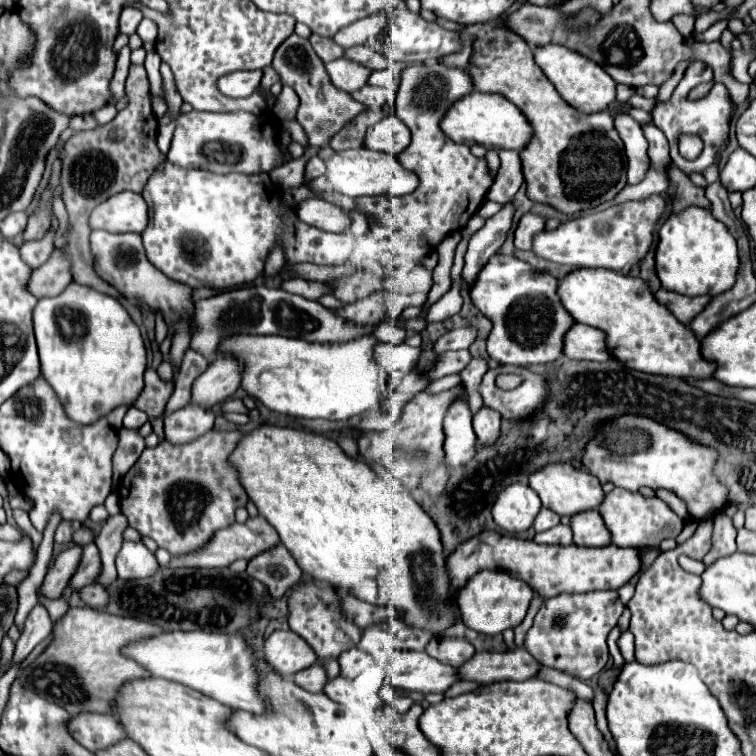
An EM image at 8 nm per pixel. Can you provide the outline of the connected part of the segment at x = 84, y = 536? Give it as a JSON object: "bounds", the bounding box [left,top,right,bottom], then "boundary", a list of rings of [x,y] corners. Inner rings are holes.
{"bounds":[74,524,94,546],"boundary":[[[86,524],[74,532],[74,544],[80,544],[80,546],[88,546],[94,542],[94,530],[90,530]]]}

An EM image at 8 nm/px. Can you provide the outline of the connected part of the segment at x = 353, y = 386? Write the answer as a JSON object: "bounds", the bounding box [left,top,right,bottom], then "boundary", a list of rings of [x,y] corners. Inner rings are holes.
{"bounds":[216,336,386,422],"boundary":[[[232,336],[232,340],[224,340],[224,344],[220,344],[220,352],[216,354],[228,356],[228,352],[232,352],[236,360],[244,362],[244,382],[240,382],[240,386],[272,412],[296,418],[326,418],[344,422],[364,410],[380,406],[386,378],[384,370],[374,362],[374,344],[376,340],[372,336],[362,336],[344,344],[318,344],[284,336]]]}

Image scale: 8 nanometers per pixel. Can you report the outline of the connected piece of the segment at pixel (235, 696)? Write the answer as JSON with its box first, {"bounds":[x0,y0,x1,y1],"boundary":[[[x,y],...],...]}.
{"bounds":[124,632,266,712],"boundary":[[[160,632],[160,636],[126,644],[124,656],[136,660],[152,676],[184,684],[230,708],[250,712],[266,710],[266,702],[256,690],[258,672],[254,666],[254,656],[240,636],[218,632]]]}

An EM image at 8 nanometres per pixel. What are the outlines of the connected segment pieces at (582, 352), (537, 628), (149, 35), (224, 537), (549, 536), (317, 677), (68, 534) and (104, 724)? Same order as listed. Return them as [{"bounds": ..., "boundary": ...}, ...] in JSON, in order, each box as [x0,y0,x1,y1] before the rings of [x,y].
[{"bounds":[564,324,610,360],"boundary":[[[574,324],[564,334],[564,356],[572,360],[610,360],[604,332],[592,326]]]},{"bounds":[526,590,624,680],"boundary":[[[614,590],[586,592],[586,594],[564,594],[546,600],[534,618],[534,626],[526,636],[526,650],[544,666],[568,672],[576,678],[588,680],[600,674],[610,658],[606,638],[608,632],[618,624],[624,604],[618,600]]]},{"bounds":[138,18,158,40],"boundary":[[[144,18],[144,20],[140,22],[140,26],[138,26],[138,36],[140,36],[142,40],[156,40],[156,36],[158,36],[158,26],[156,26],[152,20]]]},{"bounds":[168,516,278,568],"boundary":[[[256,516],[256,518],[250,518],[246,524],[238,524],[234,522],[232,526],[224,528],[224,530],[218,530],[214,534],[214,538],[198,552],[194,554],[186,554],[186,556],[178,556],[178,558],[172,558],[172,562],[168,564],[170,568],[180,568],[180,566],[198,566],[198,568],[224,568],[224,566],[230,566],[234,560],[238,558],[244,558],[244,560],[252,560],[254,556],[266,552],[266,550],[272,550],[274,546],[278,546],[278,532],[262,518],[262,516]]]},{"bounds":[534,524,572,546],"boundary":[[[558,524],[556,528],[550,528],[546,532],[536,534],[534,542],[538,542],[538,544],[560,544],[560,546],[568,546],[568,544],[572,544],[572,530],[570,530],[570,526]]]},{"bounds":[294,664,328,694],"boundary":[[[314,664],[314,666],[310,666],[310,668],[306,668],[306,670],[298,672],[298,674],[294,674],[294,682],[300,688],[304,688],[306,692],[318,694],[318,692],[324,690],[324,684],[328,682],[328,678],[326,678],[326,670],[320,664]]]},{"bounds":[56,520,72,544],"boundary":[[[62,520],[60,522],[60,526],[56,528],[56,542],[58,544],[70,544],[72,542],[72,524],[70,522],[66,522],[66,520]]]},{"bounds":[68,712,126,752],"boundary":[[[84,712],[80,716],[72,716],[72,724],[68,724],[68,728],[72,728],[72,736],[76,736],[76,740],[80,740],[80,744],[90,752],[108,748],[126,738],[118,720],[110,714]]]}]

